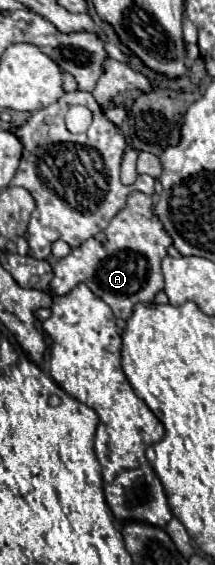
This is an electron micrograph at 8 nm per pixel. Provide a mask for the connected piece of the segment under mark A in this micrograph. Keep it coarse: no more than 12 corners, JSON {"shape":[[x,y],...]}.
{"shape":[[141,191],[57,261],[59,295],[83,281],[129,319],[163,289],[173,239]]}

